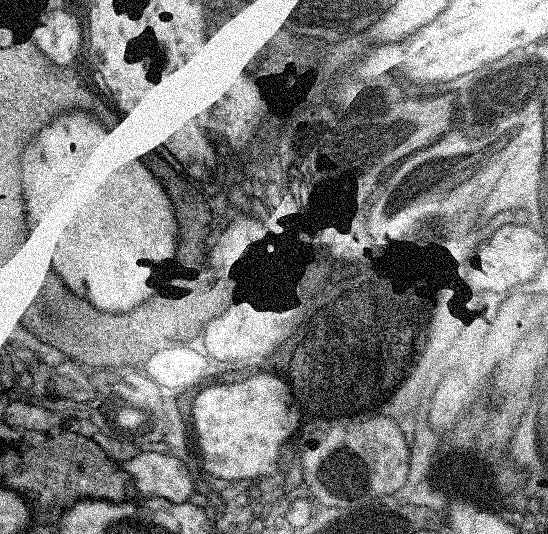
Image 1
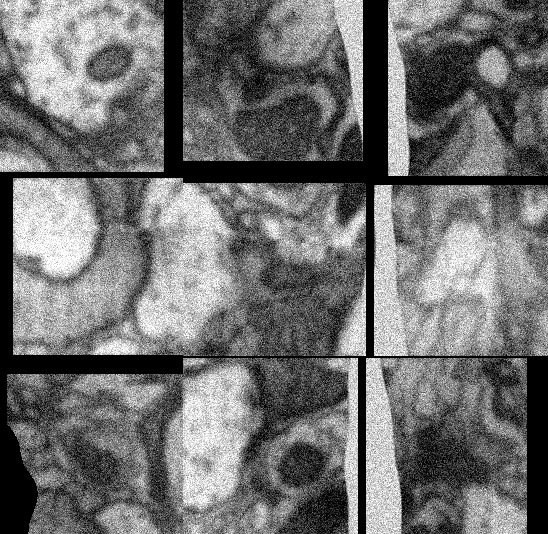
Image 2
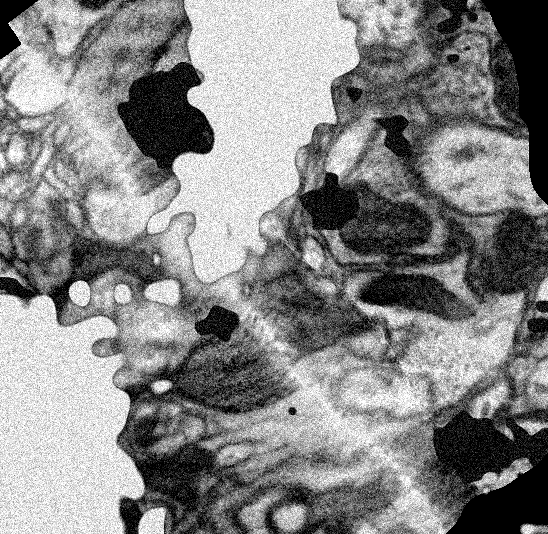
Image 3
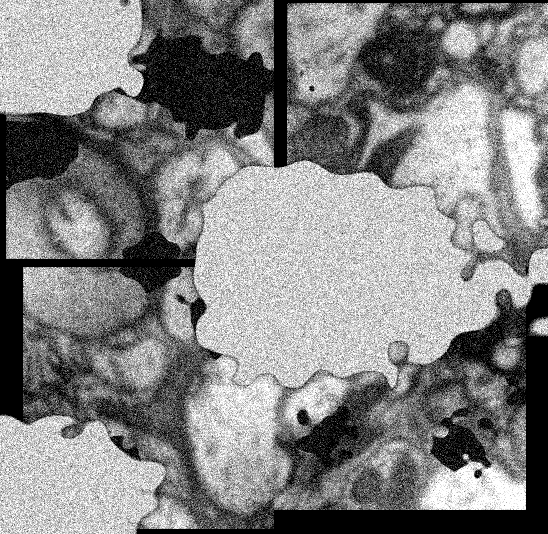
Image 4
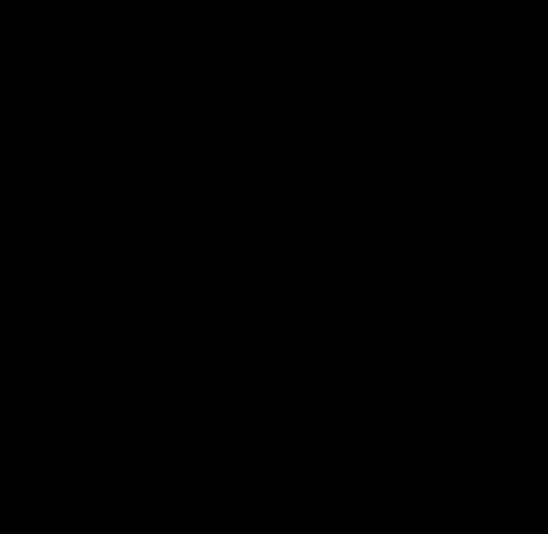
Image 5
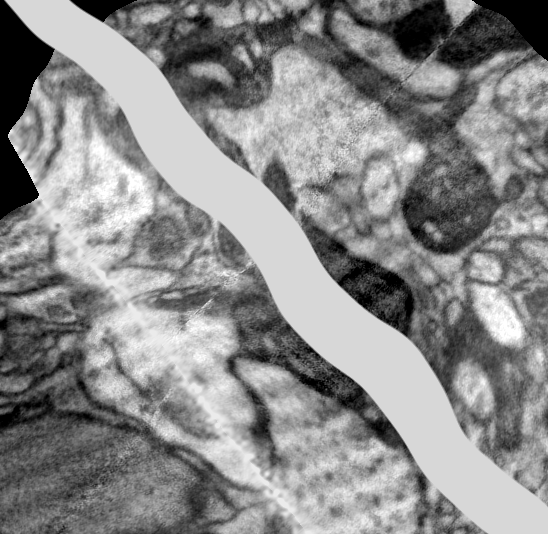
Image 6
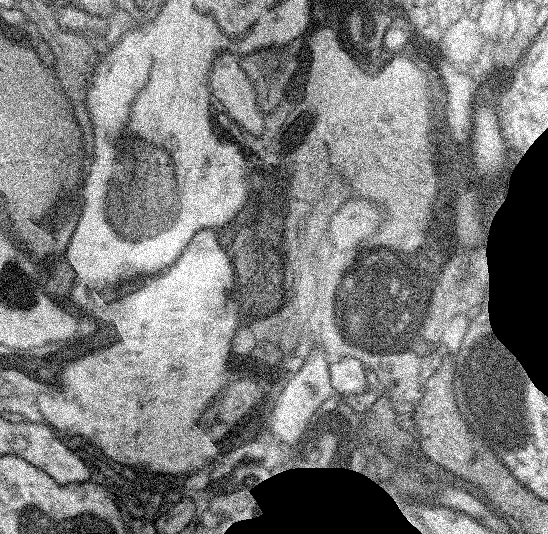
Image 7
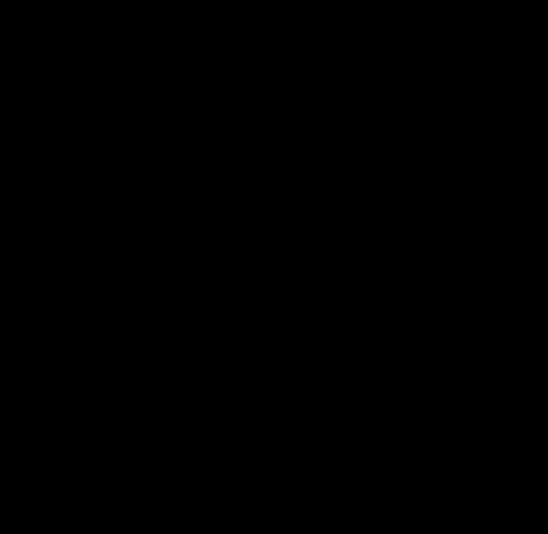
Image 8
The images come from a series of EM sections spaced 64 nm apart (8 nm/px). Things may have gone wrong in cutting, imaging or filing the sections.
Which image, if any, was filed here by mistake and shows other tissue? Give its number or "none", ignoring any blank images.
none

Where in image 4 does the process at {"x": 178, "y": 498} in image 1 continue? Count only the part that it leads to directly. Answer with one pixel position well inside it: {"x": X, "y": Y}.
{"x": 169, "y": 519}

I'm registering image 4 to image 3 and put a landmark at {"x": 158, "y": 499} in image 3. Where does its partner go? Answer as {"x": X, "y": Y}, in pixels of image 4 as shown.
{"x": 378, "y": 447}

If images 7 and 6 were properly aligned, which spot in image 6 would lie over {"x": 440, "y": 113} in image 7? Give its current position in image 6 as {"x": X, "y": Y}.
{"x": 325, "y": 61}

